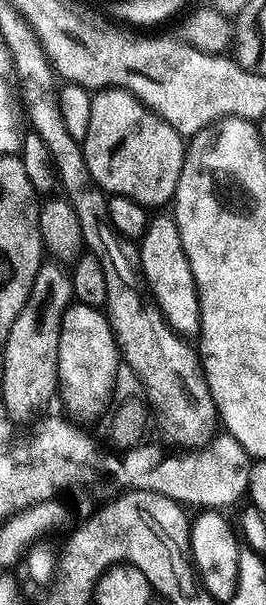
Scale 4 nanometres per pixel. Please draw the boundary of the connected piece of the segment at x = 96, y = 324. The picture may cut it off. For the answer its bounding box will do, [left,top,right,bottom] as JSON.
[57,302,119,419]

